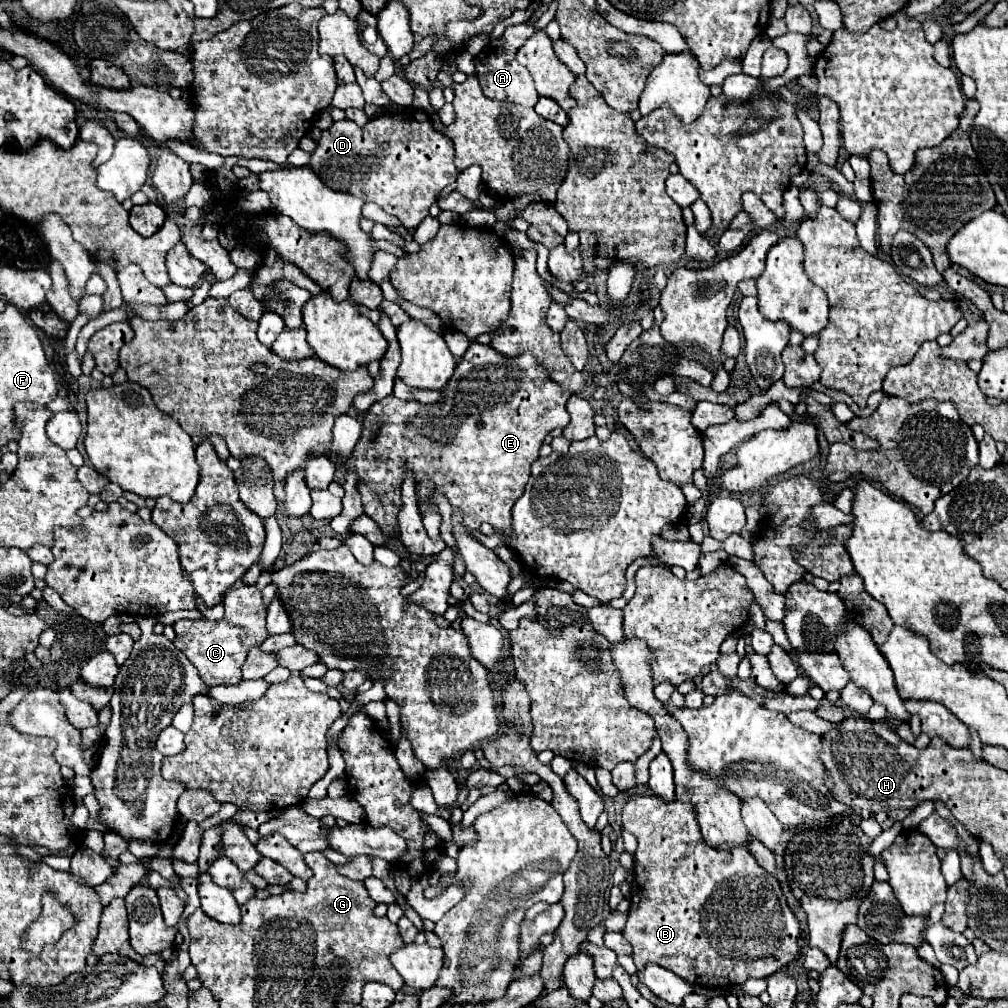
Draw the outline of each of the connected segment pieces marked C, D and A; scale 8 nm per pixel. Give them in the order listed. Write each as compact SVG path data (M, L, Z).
M255 587L229 589L225 593L225 617L221 621L181 619L173 625L175 647L199 669L201 679L209 685L237 685L241 681L241 665L251 647L257 647L269 633L265 631L265 607Z
M379 115L369 119L367 125L359 127L355 121L343 119L333 123L321 133L315 151L311 153L309 169L335 191L351 193L365 201L377 203L385 213L397 217L403 227L417 227L427 215L429 207L437 201L437 195L451 183L455 183L459 171L453 165L455 149L449 137L435 131L427 117L407 117L407 115Z
M521 23L509 26L503 37L497 41L491 41L477 57L475 57L475 71L479 75L479 83L483 89L483 95L489 99L497 99L497 101L511 101L511 103L519 103L523 107L535 107L539 93L535 91L533 79L529 75L529 71L519 65L516 59L516 52L525 41L535 32L534 25Z

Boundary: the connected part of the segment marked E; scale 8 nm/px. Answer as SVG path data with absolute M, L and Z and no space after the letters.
M471 343L465 351L449 385L445 385L441 393L443 401L433 405L401 401L389 395L367 411L363 435L351 459L345 463L347 469L357 471L363 479L359 489L365 515L369 515L385 535L393 537L397 511L401 509L399 493L403 471L413 469L415 481L421 481L423 475L431 475L435 491L443 493L453 507L463 511L469 529L479 529L479 525L487 521L495 529L511 533L511 507L525 491L531 463L539 457L545 435L551 429L564 429L569 425L569 413L565 411L569 393L549 381L545 369L537 369L529 353L509 361L493 353L489 345L477 343Z

